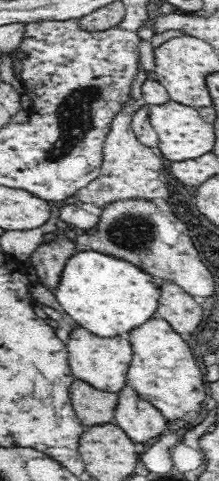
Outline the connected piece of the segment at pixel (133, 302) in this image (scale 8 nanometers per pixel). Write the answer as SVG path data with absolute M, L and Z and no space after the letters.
M79 250L66 261L54 294L64 311L78 325L100 337L109 338L114 335L126 336L135 326L156 316L161 292L159 282L153 274L146 273L141 266L134 265L125 258L117 258L113 254L105 254L99 250Z

